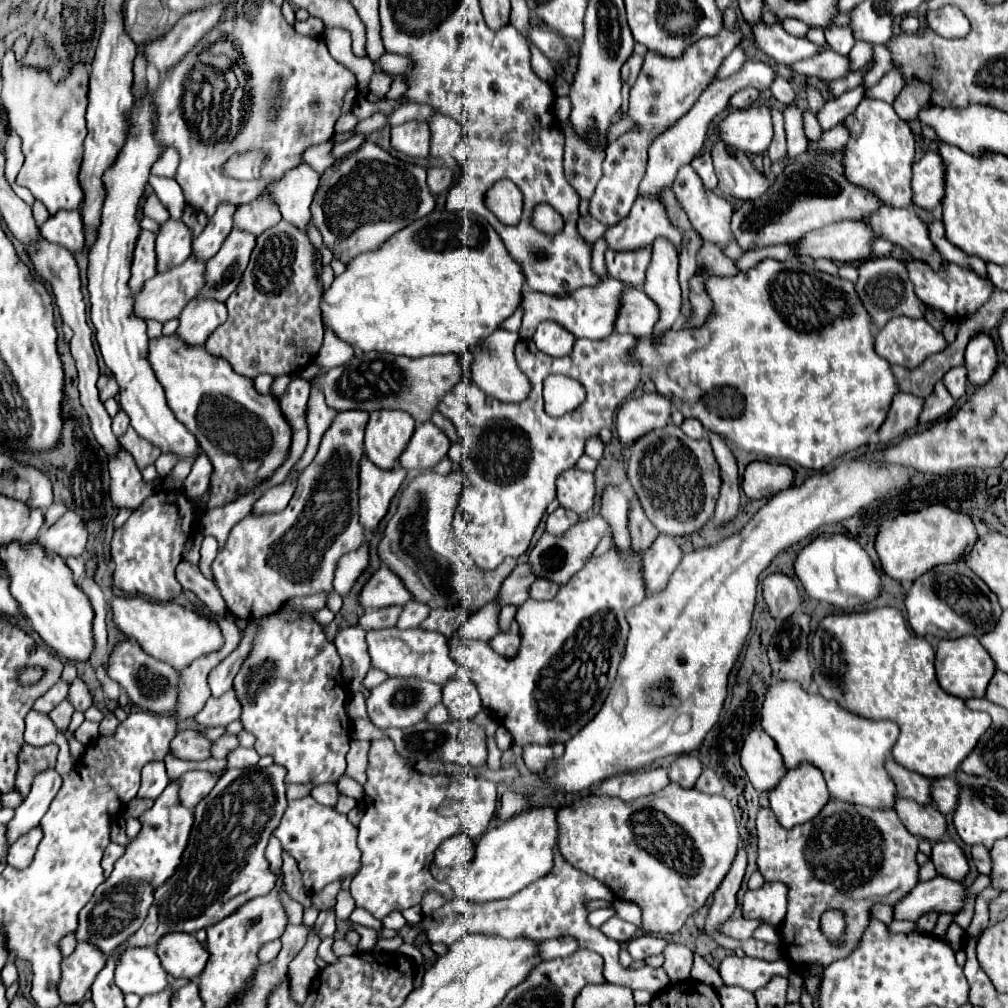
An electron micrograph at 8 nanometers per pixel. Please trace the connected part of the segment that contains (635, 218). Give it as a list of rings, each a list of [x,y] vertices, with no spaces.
[[[638,198],[632,206],[630,216],[610,226],[604,238],[614,250],[636,250],[652,244],[656,238],[668,238],[676,246],[682,242],[682,236],[670,224],[664,206],[660,202],[644,198]]]

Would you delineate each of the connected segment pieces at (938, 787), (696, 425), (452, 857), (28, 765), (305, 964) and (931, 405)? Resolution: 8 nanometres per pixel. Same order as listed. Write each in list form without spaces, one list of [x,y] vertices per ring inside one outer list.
[[[948,776],[936,778],[936,780],[932,780],[932,802],[938,806],[940,812],[950,814],[956,808],[958,790],[960,788],[952,776],[950,778]]]
[[[688,418],[688,420],[684,420],[682,422],[682,426],[680,426],[682,430],[684,430],[684,434],[686,436],[690,436],[690,438],[704,438],[704,426],[698,422],[698,420],[692,420],[692,418]]]
[[[456,834],[438,846],[434,862],[436,866],[452,868],[452,866],[466,866],[470,864],[472,858],[474,858],[474,842],[464,834]]]
[[[24,744],[22,752],[20,752],[20,756],[18,756],[16,790],[26,796],[26,794],[30,792],[30,784],[32,784],[34,776],[36,776],[40,770],[54,768],[54,764],[56,764],[56,754],[58,754],[56,744],[48,744],[48,746],[42,746],[42,748],[34,748],[34,746]]]
[[[314,932],[308,934],[306,946],[300,950],[300,954],[290,962],[288,970],[288,984],[292,984],[292,1000],[296,1004],[302,1004],[308,998],[308,990],[312,980],[318,974],[318,966],[314,962],[316,958],[316,948],[320,944],[320,938],[314,936]]]
[[[938,382],[932,396],[928,396],[924,402],[924,410],[920,414],[920,424],[930,424],[930,422],[938,420],[940,416],[948,414],[954,404],[956,404],[956,400],[950,396],[950,392],[944,388],[944,384]]]

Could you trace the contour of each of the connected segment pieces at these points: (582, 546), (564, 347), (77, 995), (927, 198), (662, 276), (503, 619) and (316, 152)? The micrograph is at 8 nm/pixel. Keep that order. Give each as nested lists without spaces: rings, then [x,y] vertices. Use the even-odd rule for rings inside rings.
[[[592,516],[592,518],[586,518],[586,520],[580,520],[578,524],[574,524],[564,538],[558,538],[558,536],[546,536],[542,534],[542,538],[538,540],[538,544],[532,548],[530,552],[530,564],[532,564],[532,570],[536,572],[536,576],[542,576],[546,580],[552,580],[552,582],[558,582],[558,584],[566,584],[586,562],[586,558],[594,552],[594,548],[598,546],[598,542],[602,540],[602,536],[608,532],[608,524],[604,524],[604,520],[600,520],[600,516]],[[546,552],[550,556],[554,556],[556,562],[560,564],[546,564]]]
[[[552,320],[542,322],[536,330],[536,334],[532,336],[532,340],[538,350],[546,352],[548,356],[556,356],[556,358],[568,356],[576,342],[572,332],[568,332],[566,328],[560,328],[560,324],[556,324]]]
[[[78,942],[74,952],[62,960],[62,976],[58,984],[58,996],[62,1004],[82,1002],[104,964],[106,956],[100,952],[100,948]]]
[[[930,150],[914,164],[912,170],[912,202],[932,210],[944,198],[944,160],[940,160],[938,152]]]
[[[656,240],[652,246],[652,262],[646,270],[644,292],[652,296],[660,308],[660,320],[652,336],[672,328],[680,318],[680,282],[678,282],[678,248],[668,240]]]
[[[508,604],[508,606],[502,608],[502,612],[500,612],[500,626],[502,626],[504,630],[510,628],[510,622],[514,620],[516,612],[518,612],[518,606],[512,606],[512,604]]]
[[[324,142],[324,144],[320,144],[320,146],[314,146],[312,150],[308,150],[306,152],[306,156],[304,156],[304,164],[308,164],[308,166],[312,166],[316,172],[326,172],[328,168],[332,168],[338,160],[334,158],[334,154],[332,154],[332,148],[334,148],[334,144],[332,142]]]

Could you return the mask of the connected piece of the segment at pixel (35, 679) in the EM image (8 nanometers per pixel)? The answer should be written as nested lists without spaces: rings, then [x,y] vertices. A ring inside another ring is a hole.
[[[24,666],[24,668],[20,668],[20,672],[18,672],[18,680],[20,680],[20,684],[22,686],[32,686],[32,684],[38,684],[40,682],[40,678],[44,676],[44,672],[42,672],[42,668],[40,666]]]

